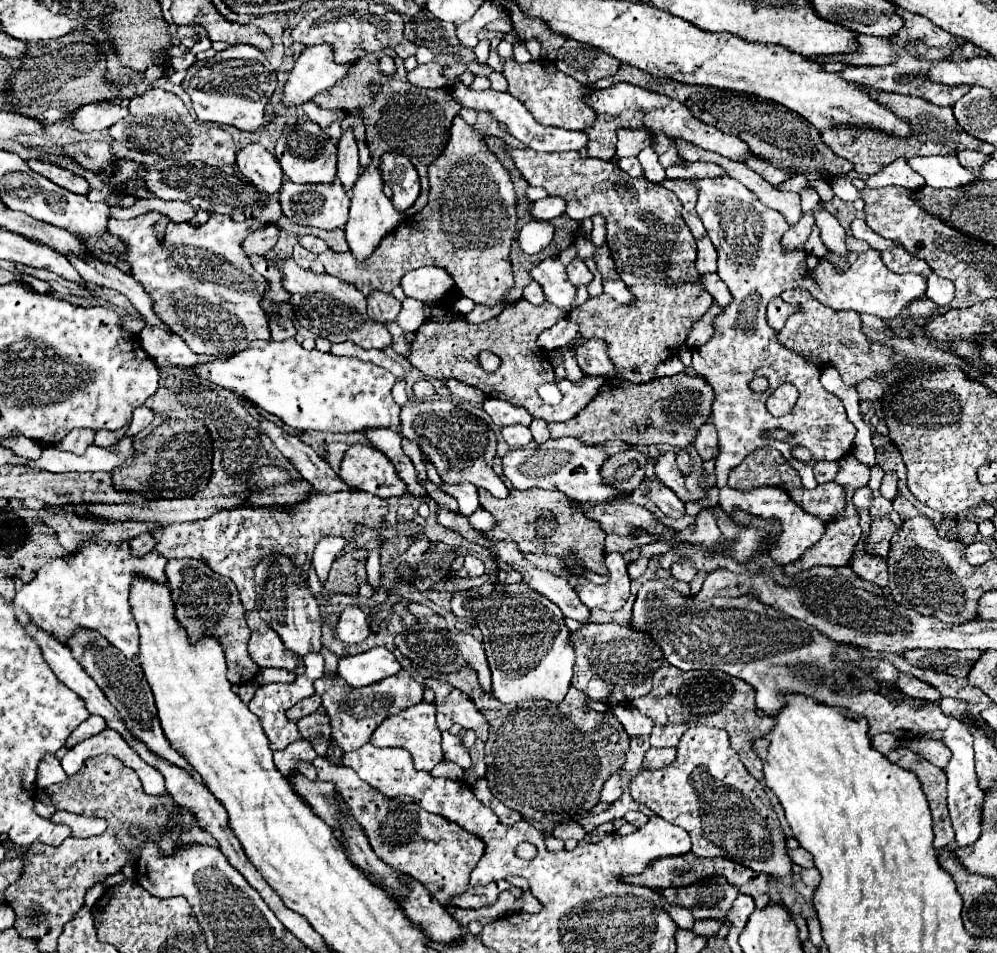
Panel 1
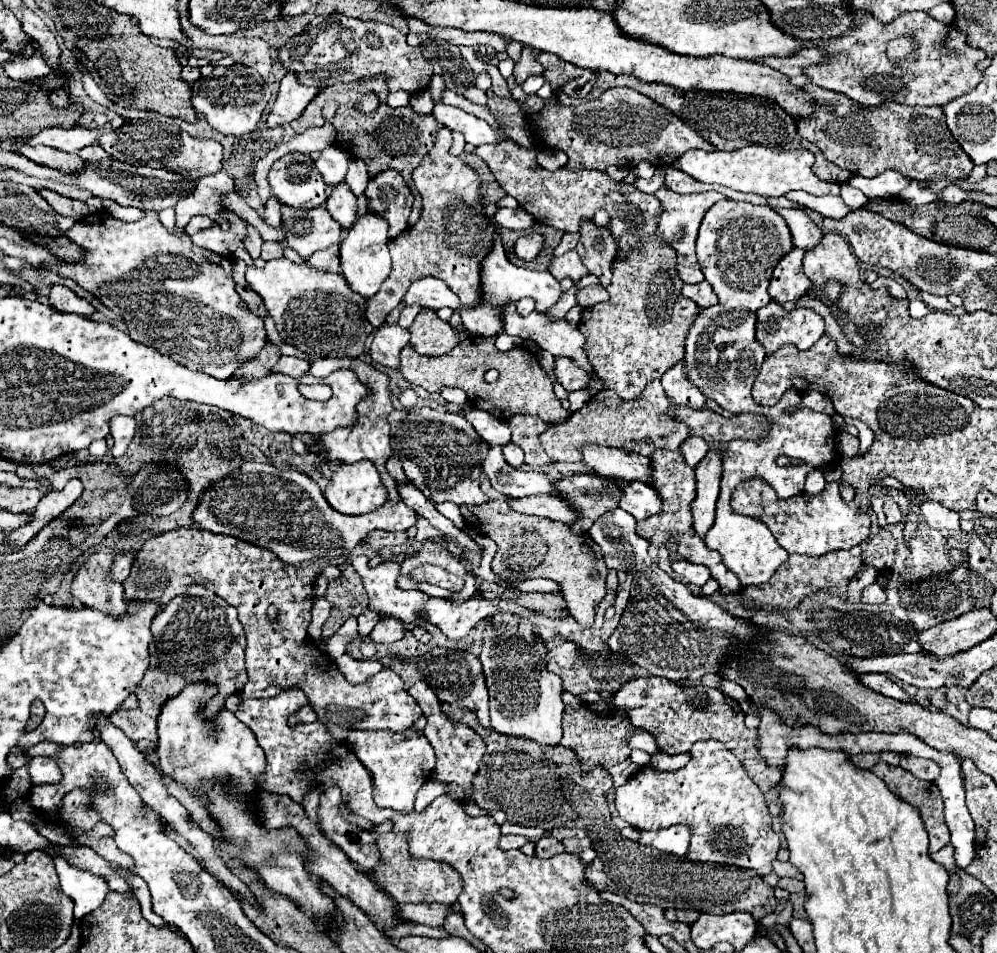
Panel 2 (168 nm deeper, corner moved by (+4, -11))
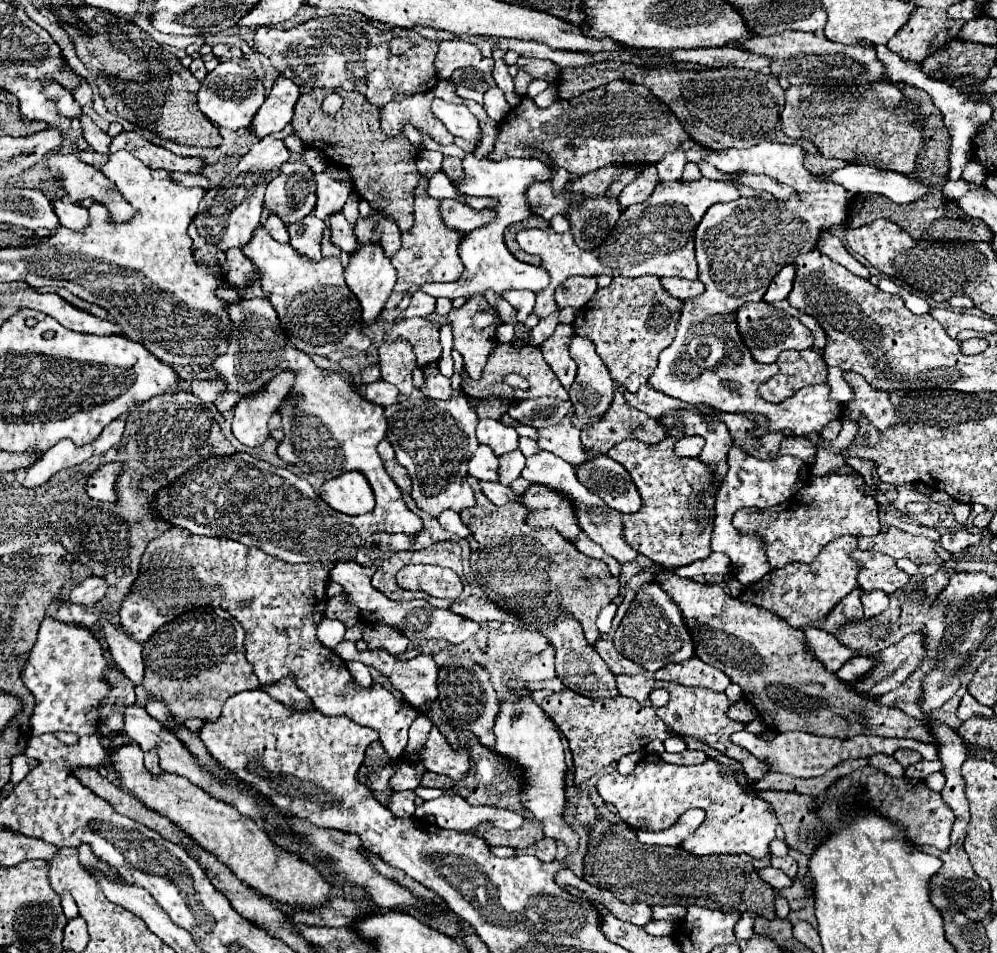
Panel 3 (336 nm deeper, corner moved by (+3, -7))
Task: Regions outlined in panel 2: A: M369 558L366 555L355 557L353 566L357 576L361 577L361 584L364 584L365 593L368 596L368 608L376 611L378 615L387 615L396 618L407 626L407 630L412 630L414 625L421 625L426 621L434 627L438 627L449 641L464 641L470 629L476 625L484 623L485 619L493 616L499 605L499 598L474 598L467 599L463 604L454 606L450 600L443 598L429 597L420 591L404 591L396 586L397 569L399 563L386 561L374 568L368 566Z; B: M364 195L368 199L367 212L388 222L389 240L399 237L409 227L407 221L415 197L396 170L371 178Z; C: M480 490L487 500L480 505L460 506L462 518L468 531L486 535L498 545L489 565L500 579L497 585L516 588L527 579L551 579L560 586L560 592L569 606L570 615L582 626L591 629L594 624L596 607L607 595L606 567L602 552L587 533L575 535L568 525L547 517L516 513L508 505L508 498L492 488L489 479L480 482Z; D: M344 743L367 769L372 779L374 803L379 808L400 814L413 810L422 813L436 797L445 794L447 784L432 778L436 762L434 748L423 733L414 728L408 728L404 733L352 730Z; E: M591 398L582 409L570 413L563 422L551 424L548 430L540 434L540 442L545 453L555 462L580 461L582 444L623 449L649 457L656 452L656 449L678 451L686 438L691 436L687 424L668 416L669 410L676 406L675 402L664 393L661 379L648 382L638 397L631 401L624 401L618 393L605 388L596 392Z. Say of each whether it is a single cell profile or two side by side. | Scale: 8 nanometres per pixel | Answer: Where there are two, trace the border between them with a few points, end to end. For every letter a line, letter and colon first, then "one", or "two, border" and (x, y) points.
A: one
B: one
C: one
D: two, border (431, 776), (417, 790), (414, 802), (415, 809)
E: one

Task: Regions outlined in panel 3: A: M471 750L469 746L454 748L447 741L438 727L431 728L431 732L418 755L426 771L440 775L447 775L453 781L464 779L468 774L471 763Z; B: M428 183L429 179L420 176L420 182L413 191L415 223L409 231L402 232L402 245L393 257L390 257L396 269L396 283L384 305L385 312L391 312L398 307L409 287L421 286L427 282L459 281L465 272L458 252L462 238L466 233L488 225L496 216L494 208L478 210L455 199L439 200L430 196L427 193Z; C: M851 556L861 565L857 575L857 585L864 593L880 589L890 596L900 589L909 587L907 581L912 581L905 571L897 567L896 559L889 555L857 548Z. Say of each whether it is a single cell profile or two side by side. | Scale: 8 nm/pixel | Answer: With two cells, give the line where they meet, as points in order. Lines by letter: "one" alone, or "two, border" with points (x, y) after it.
A: one
B: two, border (441, 200), (438, 211), (444, 224), (456, 231), (466, 232)
C: one

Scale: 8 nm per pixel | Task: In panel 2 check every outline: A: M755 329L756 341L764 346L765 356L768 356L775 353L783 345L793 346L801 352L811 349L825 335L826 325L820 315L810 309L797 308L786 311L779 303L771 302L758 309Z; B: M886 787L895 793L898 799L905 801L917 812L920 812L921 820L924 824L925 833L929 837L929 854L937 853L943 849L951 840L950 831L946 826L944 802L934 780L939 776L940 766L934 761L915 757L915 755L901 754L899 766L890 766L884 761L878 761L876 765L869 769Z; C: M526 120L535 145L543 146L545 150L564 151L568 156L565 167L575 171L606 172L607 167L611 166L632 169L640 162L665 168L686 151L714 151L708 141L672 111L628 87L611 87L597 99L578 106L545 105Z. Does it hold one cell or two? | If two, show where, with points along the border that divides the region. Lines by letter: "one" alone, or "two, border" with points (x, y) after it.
A: one
B: two, border (899, 766), (913, 776), (932, 782)
C: one

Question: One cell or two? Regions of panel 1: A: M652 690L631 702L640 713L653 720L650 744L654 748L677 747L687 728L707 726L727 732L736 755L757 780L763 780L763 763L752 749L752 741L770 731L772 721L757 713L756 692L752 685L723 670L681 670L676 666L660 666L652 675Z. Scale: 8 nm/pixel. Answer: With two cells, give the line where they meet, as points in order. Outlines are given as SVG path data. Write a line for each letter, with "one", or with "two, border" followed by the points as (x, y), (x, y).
A: one

